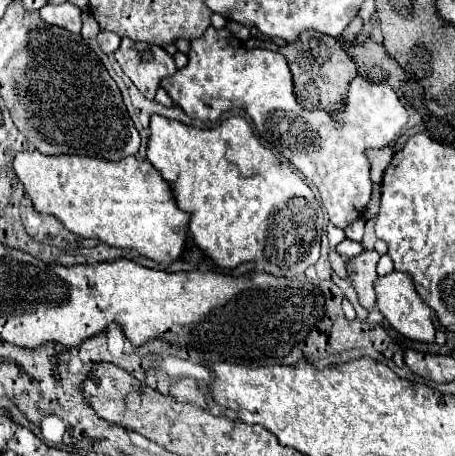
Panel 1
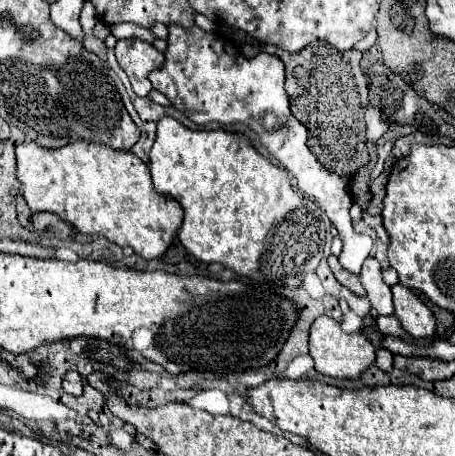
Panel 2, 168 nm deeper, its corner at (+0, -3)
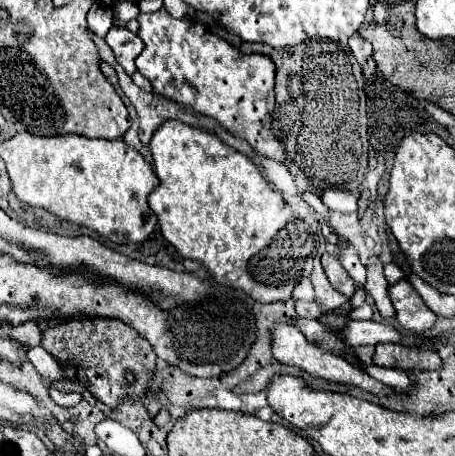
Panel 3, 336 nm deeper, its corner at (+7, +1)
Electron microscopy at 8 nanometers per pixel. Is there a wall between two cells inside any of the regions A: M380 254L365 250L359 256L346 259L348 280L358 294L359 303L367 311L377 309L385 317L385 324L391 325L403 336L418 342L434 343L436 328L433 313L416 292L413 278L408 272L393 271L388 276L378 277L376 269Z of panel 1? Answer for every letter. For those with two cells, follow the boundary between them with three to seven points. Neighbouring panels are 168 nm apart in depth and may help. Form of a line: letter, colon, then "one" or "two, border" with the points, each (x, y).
A: two, border (377, 276), (373, 282), (375, 308)

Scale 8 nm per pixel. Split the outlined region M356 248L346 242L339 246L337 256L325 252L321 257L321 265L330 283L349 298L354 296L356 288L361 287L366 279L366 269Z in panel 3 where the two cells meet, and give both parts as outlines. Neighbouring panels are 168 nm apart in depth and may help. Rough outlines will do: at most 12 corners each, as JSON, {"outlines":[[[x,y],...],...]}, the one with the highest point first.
{"outlines":[[[346,242],[339,246],[337,260],[361,287],[366,269],[358,249]],[[325,252],[321,265],[333,287],[352,298],[357,286],[337,256]]]}

